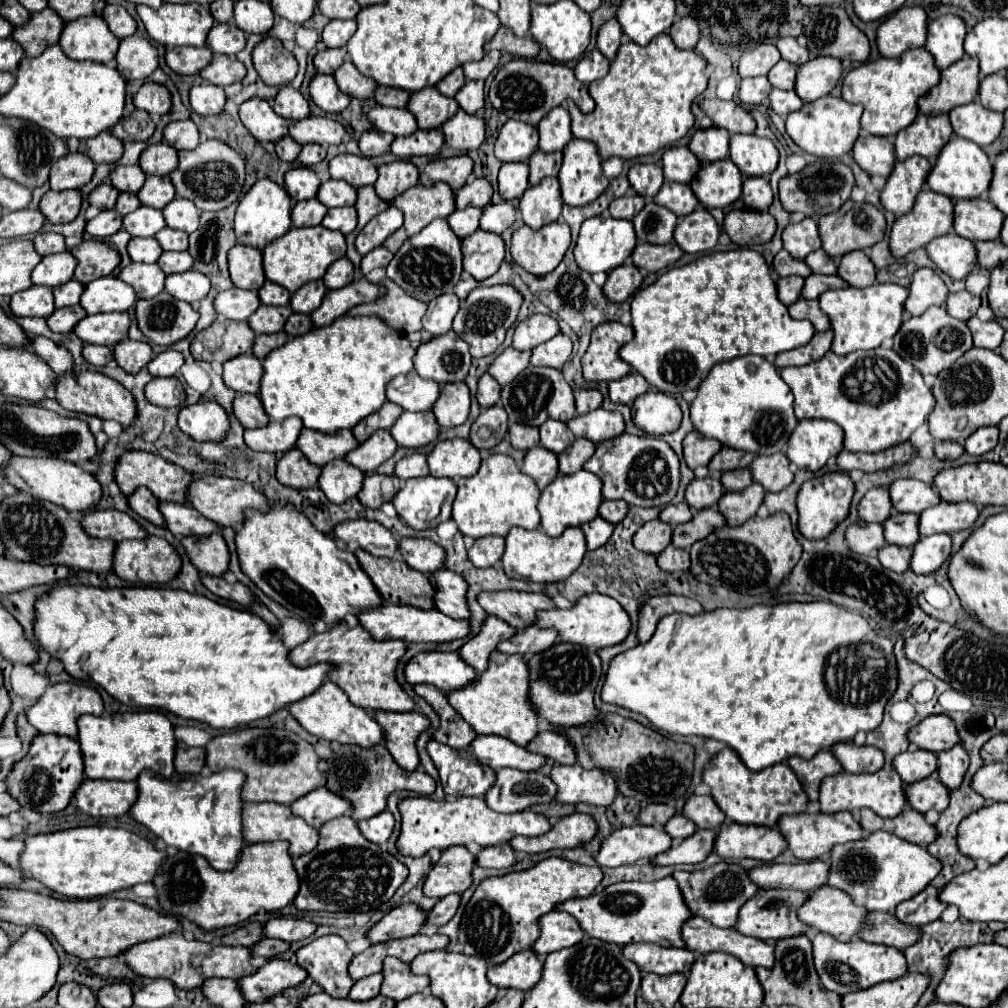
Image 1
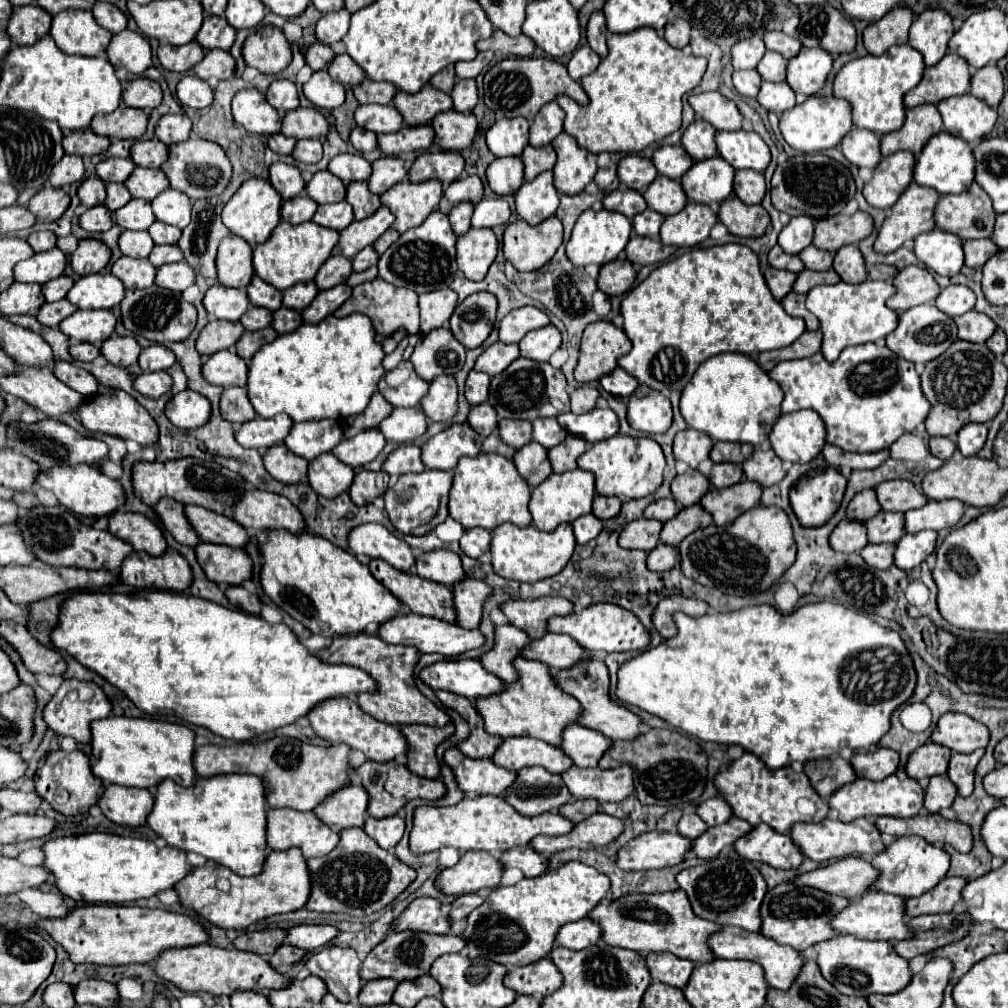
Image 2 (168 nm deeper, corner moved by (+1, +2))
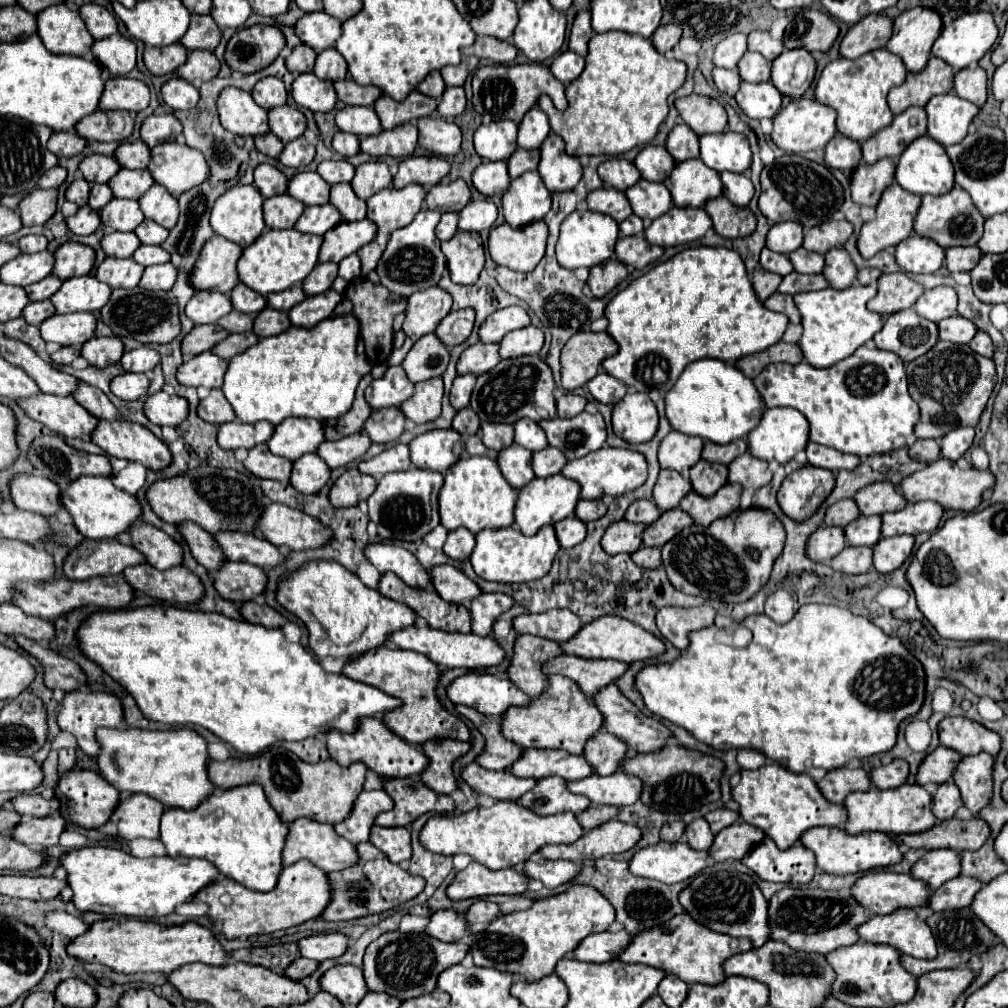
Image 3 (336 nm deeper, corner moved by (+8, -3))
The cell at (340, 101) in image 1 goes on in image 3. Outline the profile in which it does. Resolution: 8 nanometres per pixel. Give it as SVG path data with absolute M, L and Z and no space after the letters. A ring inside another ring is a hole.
M300 74L292 82L292 98L298 106L312 112L330 112L336 104L336 92L330 80L320 80L314 74Z

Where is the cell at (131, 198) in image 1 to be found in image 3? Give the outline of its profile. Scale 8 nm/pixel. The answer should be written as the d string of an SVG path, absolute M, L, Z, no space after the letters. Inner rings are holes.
M92 184L88 206L92 206L94 210L102 210L112 198L114 196L112 196L112 190L108 188L108 184Z

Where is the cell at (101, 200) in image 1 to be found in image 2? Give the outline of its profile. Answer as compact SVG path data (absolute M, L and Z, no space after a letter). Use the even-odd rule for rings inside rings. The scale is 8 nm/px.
M89 177L81 183L79 191L77 191L79 199L83 205L87 207L95 207L95 205L103 205L105 197L107 197L107 189L105 183L99 177Z

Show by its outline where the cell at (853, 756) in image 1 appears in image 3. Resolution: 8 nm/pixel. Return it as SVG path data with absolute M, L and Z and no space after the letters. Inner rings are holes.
M894 760L886 766L880 766L880 768L874 768L872 770L872 784L880 790L890 790L890 788L898 788L902 786L906 780L908 780L908 774L910 774L910 766L906 760Z

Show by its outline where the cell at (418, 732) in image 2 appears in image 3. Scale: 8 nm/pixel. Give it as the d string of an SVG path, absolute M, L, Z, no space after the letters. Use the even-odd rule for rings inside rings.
M432 740L424 744L424 754L430 758L430 766L424 770L422 780L438 794L452 794L458 788L452 764L470 750L470 742L456 740Z

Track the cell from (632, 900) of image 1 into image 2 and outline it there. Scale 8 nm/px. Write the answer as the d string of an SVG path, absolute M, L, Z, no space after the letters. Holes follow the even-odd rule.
M683 889L665 891L665 893L643 893L643 895L623 895L621 899L611 899L609 903L601 901L597 907L591 909L589 919L593 919L601 931L603 941L613 947L631 949L637 953L649 953L649 951L667 951L681 959L691 961L711 961L713 955L707 947L707 935L711 931L719 929L717 923L701 919L693 913L689 899Z

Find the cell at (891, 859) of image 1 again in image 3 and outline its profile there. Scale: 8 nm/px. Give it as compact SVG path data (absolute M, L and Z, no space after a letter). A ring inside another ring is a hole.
M932 850L920 858L910 872L914 878L928 882L932 890L960 874L960 852L956 850Z

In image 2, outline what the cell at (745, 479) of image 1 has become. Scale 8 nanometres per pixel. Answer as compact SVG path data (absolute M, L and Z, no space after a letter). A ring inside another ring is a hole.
M719 463L719 465L713 465L713 471L709 475L709 481L711 485L715 485L717 489L723 489L723 487L731 487L735 483L739 483L743 479L743 469L735 463Z

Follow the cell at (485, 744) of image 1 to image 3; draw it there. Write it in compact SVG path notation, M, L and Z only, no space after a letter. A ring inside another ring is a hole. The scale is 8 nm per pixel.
M524 750L522 758L512 764L510 772L520 778L546 778L560 776L564 780L580 780L594 774L594 768L584 756L574 756L564 750Z

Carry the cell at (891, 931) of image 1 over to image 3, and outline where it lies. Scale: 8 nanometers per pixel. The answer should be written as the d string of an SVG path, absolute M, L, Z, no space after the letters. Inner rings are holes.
M962 908L962 910L946 910L946 912L934 912L934 916L930 916L926 920L926 924L932 928L932 934L936 938L938 944L938 956L936 960L916 960L912 956L902 956L902 964L904 968L914 976L920 978L926 972L932 970L948 970L948 968L956 968L960 964L968 964L970 958L980 956L984 952L988 952L992 946L996 946L996 936L994 932L980 920L974 916L974 912L970 908Z

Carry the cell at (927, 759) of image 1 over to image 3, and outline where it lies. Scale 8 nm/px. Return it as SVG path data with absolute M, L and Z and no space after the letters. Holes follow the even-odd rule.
M938 746L932 754L926 756L926 760L920 764L916 782L920 786L934 782L934 784L944 784L946 780L952 778L958 762L962 760L962 754L956 750L950 750L946 746Z

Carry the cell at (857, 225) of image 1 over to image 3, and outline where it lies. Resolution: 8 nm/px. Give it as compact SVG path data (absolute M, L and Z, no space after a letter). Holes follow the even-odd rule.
M828 220L820 226L810 228L810 232L804 236L804 248L810 252L826 254L830 248L842 246L852 236L852 232L854 228L848 220Z

